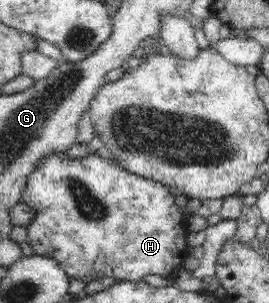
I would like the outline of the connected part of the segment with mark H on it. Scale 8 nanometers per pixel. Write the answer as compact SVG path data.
M68 151L54 152L54 154L47 155L46 158L39 163L35 171L32 171L26 180L25 190L21 197L21 204L32 209L34 218L26 224L27 230L26 241L34 255L50 257L59 262L59 265L67 272L68 279L80 280L85 284L88 282L108 276L114 278L116 281L145 281L144 278L150 275L156 275L166 278L173 278L178 276L184 269L183 261L189 255L189 250L186 248L186 224L184 224L184 216L182 216L182 208L178 208L174 204L172 194L168 192L168 188L164 188L162 183L154 182L154 179L140 178L138 175L129 173L125 168L113 163L113 159L103 156L101 153L92 153L85 157L76 158L74 154L68 155Z

